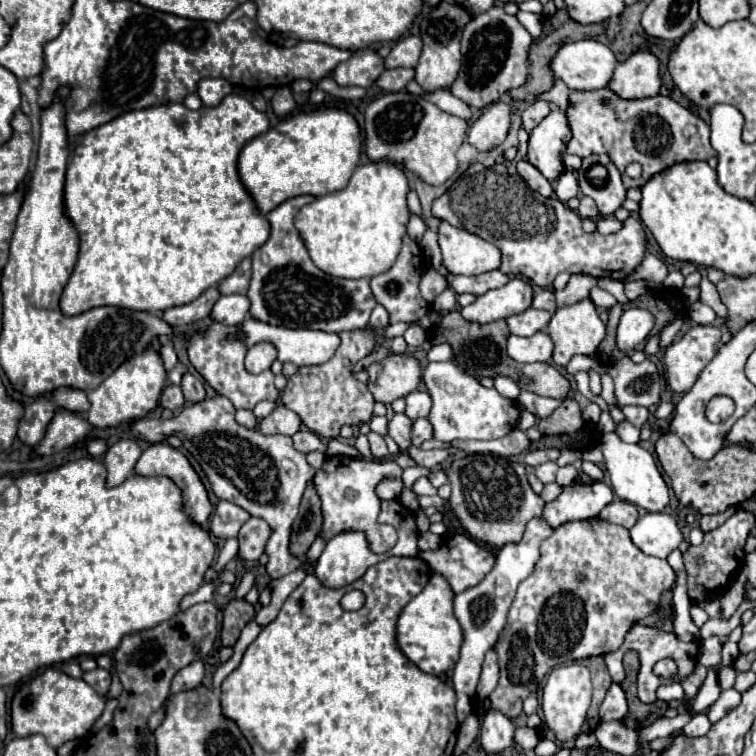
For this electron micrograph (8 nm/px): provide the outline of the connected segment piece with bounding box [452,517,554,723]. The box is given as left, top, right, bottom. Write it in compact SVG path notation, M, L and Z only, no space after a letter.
M542 517L530 519L526 523L526 531L524 531L522 541L504 545L498 553L494 569L478 585L458 593L454 599L454 613L462 625L462 631L464 631L464 643L460 649L460 659L458 659L458 663L454 667L454 675L452 675L454 689L456 689L458 723L462 723L472 713L474 705L478 702L476 687L478 679L480 679L484 655L488 649L492 649L496 645L498 635L506 625L506 615L508 615L508 609L510 609L512 599L516 595L516 589L528 575L532 575L532 571L540 559L540 545L544 539L548 539L552 535L552 531L554 529L548 527L548 523L544 523Z

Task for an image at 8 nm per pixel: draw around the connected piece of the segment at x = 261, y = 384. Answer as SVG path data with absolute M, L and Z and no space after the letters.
M212 323L206 331L198 331L190 337L188 359L192 367L206 379L206 383L218 395L224 395L226 399L230 399L236 409L254 409L254 405L262 399L278 401L280 391L274 387L274 373L270 369L258 375L248 373L244 369L246 351L248 347L244 343L244 333L240 331L240 325L228 327L224 323Z

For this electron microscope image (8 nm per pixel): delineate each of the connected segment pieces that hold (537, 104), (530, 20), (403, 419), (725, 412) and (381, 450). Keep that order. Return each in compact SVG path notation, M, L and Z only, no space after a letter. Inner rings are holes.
M536 99L530 107L526 107L526 111L522 113L522 127L530 133L546 115L550 113L550 107L548 107L548 101L542 101L542 99Z
M518 11L518 21L526 27L526 31L538 39L542 35L542 17L540 15L534 15L534 13L526 13L526 11Z
M396 413L392 419L390 419L390 425L388 425L388 435L398 443L400 449L406 449L412 445L412 419L406 417L404 413Z
M714 397L706 409L706 417L714 423L728 419L732 413L734 413L734 403L728 397Z
M368 433L368 441L370 441L370 449L372 449L372 455L374 457L386 457L388 455L388 447L386 447L382 435Z

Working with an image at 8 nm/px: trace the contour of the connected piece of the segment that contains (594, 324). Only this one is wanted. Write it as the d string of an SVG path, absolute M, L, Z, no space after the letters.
M586 297L574 305L558 307L548 323L548 335L554 341L554 357L552 357L554 363L566 365L578 353L580 355L594 355L594 351L598 349L598 345L602 343L602 339L606 335L606 325L600 321L592 299Z

